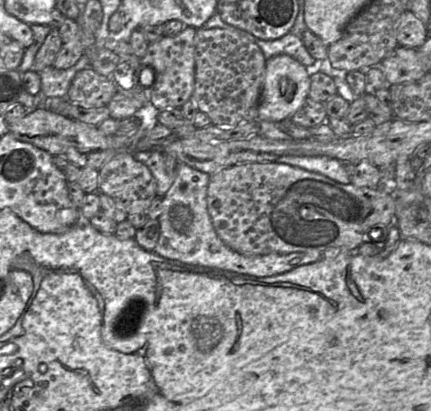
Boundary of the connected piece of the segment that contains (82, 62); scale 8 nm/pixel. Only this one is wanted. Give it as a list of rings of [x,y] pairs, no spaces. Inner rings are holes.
[[[84,53],[76,64],[68,69],[46,67],[38,72],[41,77],[41,93],[48,98],[64,97],[76,73],[88,67],[90,60]]]

